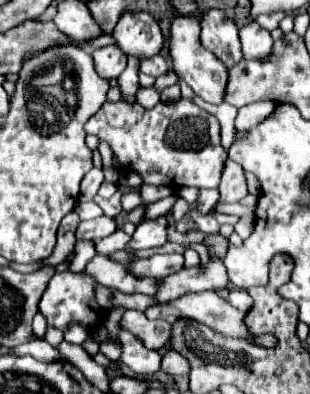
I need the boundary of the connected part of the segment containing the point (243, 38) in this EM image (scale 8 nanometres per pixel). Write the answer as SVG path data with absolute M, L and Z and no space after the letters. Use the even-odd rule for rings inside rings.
M250 21L240 29L240 43L244 59L266 57L272 49L272 37L266 29L262 29L256 21Z

